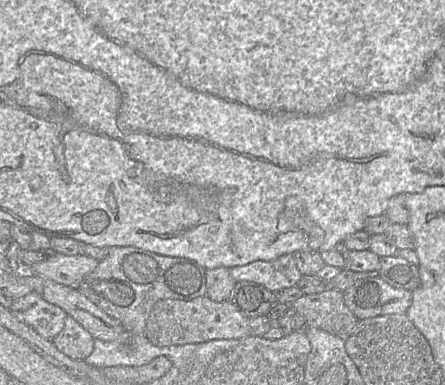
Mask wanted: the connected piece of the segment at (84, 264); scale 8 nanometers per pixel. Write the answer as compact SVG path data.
M51 253L45 259L32 265L32 272L56 283L78 288L84 277L93 271L98 260L86 254L64 255Z

